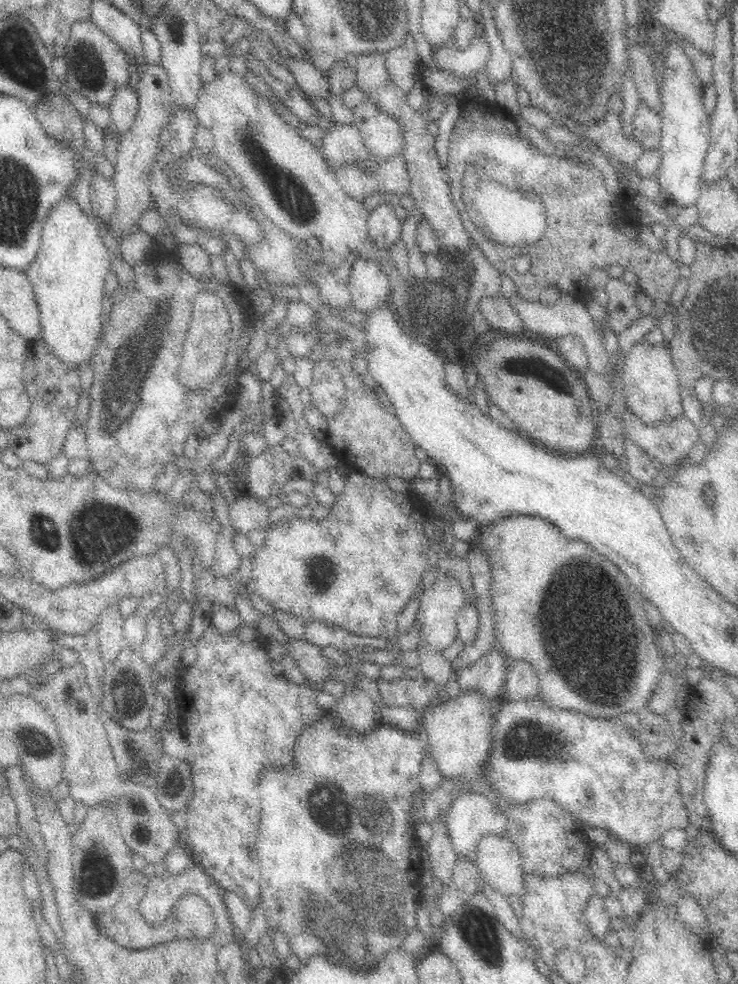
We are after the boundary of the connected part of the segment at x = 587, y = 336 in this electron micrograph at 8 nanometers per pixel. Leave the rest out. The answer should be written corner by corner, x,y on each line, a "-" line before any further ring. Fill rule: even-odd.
560,294
558,300
552,305
543,305
538,299
509,299
512,306
520,313
527,329
544,334
545,337
556,336
561,338
568,334
577,335
583,342
587,354
587,368
597,372
599,375
607,373
607,365
610,362
611,353
604,347
601,331
598,330
593,316
579,298
571,295

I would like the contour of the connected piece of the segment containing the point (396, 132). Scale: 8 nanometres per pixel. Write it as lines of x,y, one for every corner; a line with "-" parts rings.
368,101
359,104
359,106
353,110
353,124
358,128
358,131
360,131
363,144
366,146
367,152
374,161
380,162
395,156
397,153
401,153
403,148
401,127
388,113
378,110
376,105

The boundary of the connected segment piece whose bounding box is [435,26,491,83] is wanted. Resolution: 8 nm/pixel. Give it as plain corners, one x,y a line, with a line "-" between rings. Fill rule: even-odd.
478,26
470,44
464,50
454,51
442,47
435,54
435,63
438,70
450,70
456,74
458,81
466,83
475,80
477,73
485,70
490,55
490,45

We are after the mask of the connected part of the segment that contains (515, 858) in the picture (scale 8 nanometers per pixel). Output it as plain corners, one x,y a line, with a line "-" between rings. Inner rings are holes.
484,835
478,843
474,860
481,884
488,885
502,897
520,898
527,893
523,857
508,836

